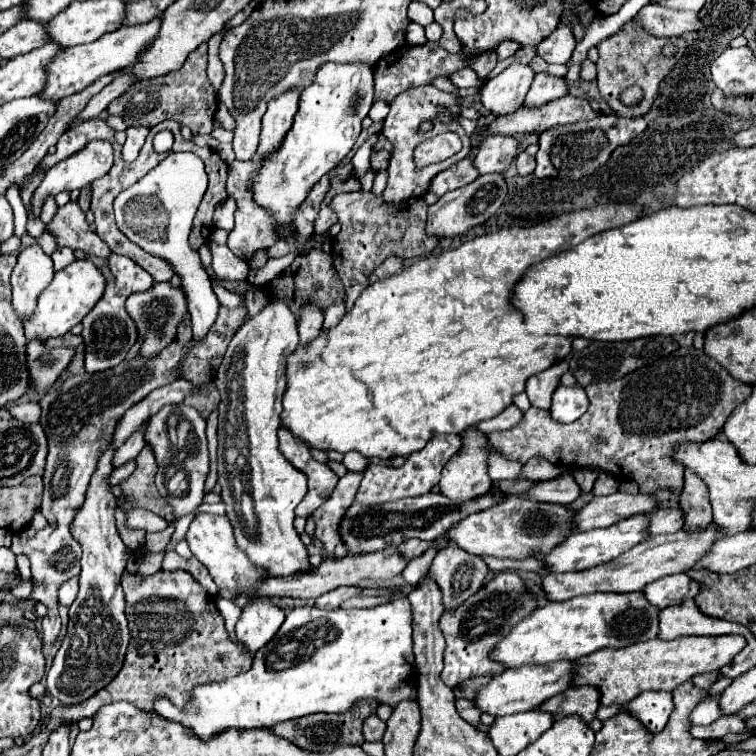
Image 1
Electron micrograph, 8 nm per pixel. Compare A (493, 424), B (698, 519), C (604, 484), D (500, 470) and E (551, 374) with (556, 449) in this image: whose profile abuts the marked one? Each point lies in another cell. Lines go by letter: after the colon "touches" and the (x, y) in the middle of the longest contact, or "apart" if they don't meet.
A: touches (508, 428)
B: touches (683, 482)
C: touches (611, 476)
D: touches (506, 456)
E: touches (540, 408)

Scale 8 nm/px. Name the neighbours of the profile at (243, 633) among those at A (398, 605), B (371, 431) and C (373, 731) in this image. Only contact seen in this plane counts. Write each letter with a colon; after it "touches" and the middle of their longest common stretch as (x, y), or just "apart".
A: touches (272, 636)
B: apart
C: apart

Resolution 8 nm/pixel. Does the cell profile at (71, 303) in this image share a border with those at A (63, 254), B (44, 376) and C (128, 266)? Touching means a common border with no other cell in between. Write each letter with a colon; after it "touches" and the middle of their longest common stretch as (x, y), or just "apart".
A: touches (66, 266)
B: touches (37, 340)
C: touches (96, 302)

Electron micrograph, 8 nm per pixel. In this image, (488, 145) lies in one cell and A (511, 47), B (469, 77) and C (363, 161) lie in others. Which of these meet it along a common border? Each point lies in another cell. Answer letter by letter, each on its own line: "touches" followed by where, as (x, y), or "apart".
A: apart
B: apart
C: apart

